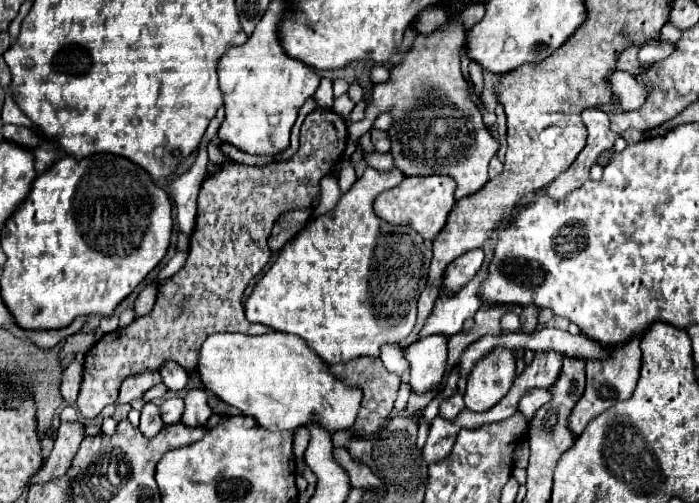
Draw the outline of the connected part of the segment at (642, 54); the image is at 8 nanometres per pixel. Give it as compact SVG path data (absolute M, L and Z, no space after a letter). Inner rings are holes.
M662 43L660 46L644 46L638 53L640 63L660 62L674 51L674 46Z

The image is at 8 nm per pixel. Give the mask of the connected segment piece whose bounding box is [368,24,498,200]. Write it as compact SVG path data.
M442 26L430 36L418 34L408 56L402 64L390 70L388 82L376 84L372 90L372 102L368 104L368 114L390 112L396 124L388 130L392 138L392 156L396 168L406 176L430 176L446 174L452 176L458 184L456 200L476 194L488 182L488 162L498 150L498 142L486 128L480 110L468 96L468 82L460 74L460 52L464 48L466 32L460 26Z

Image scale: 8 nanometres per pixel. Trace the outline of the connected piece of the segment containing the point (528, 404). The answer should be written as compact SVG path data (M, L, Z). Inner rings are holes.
M534 388L534 390L528 390L528 392L522 396L522 400L518 402L518 410L520 410L526 418L532 418L534 412L536 412L540 406L544 406L548 400L552 400L550 390L546 390L546 388Z

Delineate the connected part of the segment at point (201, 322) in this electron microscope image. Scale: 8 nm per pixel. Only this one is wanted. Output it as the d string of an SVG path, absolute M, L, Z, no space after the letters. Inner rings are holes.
M314 110L306 116L300 128L300 150L286 162L272 162L264 166L246 166L240 162L234 162L226 158L214 174L210 174L200 188L198 196L198 218L196 228L190 236L190 252L188 260L182 266L180 272L172 276L176 282L176 290L170 296L162 294L162 288L158 290L156 304L150 312L150 318L154 324L138 324L138 318L124 330L114 330L106 334L102 340L94 344L94 348L86 354L84 364L84 380L78 396L78 410L84 418L96 418L102 408L108 404L118 402L118 388L124 382L124 378L132 374L140 374L146 370L158 370L166 360L178 360L180 366L184 366L190 374L196 374L198 366L198 354L200 346L210 334L216 332L240 332L250 336L260 336L274 332L272 328L264 324L252 324L246 320L244 306L242 306L242 294L248 286L248 282L268 264L272 252L268 248L268 236L272 232L274 222L288 210L294 208L310 208L314 198L320 194L320 180L328 176L334 166L340 162L348 140L348 126L340 114L334 110Z

